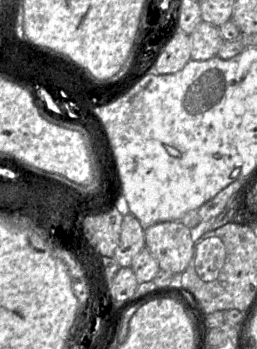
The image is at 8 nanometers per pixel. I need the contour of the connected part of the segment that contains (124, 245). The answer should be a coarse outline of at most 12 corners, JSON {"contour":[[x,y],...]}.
{"contour":[[125,212],[114,259],[130,267],[145,247],[145,228]]}

